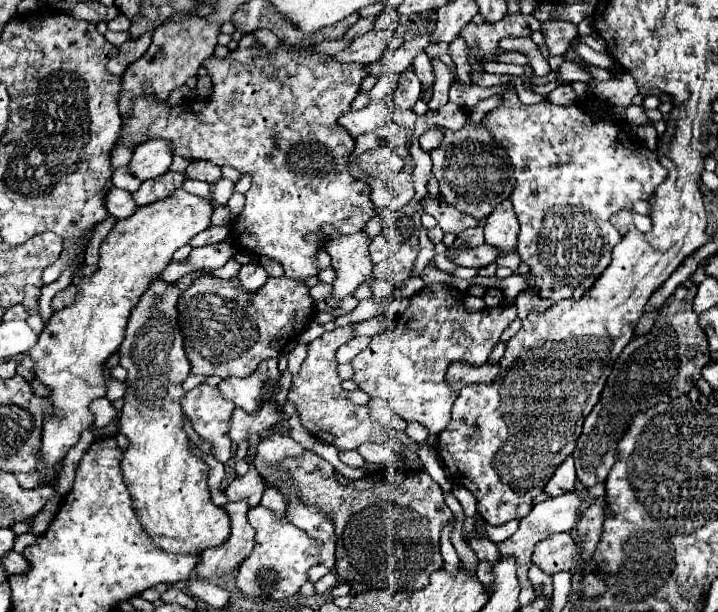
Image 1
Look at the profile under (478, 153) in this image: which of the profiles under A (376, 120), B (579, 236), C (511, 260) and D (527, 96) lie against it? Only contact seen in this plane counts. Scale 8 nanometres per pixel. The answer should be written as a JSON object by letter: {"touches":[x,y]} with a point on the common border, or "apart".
{"A":"apart","B":{"touches":[498,146]},"C":"apart","D":"apart"}

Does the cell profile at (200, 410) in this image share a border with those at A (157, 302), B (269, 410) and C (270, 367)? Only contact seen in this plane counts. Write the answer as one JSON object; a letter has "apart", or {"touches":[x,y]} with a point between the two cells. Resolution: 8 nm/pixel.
{"A":{"touches":[182,406]},"B":{"touches":[227,430]},"C":{"touches":[224,397]}}

